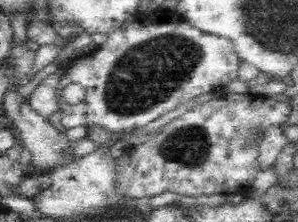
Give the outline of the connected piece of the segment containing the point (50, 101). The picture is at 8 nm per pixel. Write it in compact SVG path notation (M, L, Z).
M57 70L42 75L38 79L36 87L30 91L29 100L26 101L32 109L45 118L54 113L54 110L59 107L57 105L57 91L60 77Z

